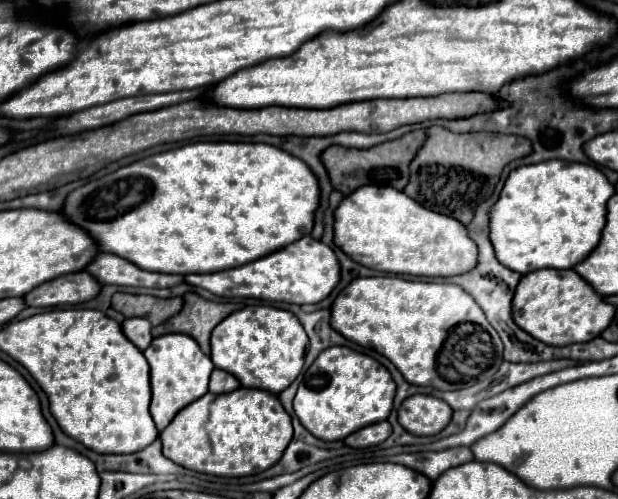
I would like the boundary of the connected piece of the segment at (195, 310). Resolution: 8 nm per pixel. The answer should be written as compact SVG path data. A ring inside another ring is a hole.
M186 293L182 311L166 323L152 327L152 335L160 337L166 333L186 333L194 337L200 349L208 355L212 329L230 313L234 313L234 303L214 303L198 297L196 293Z

